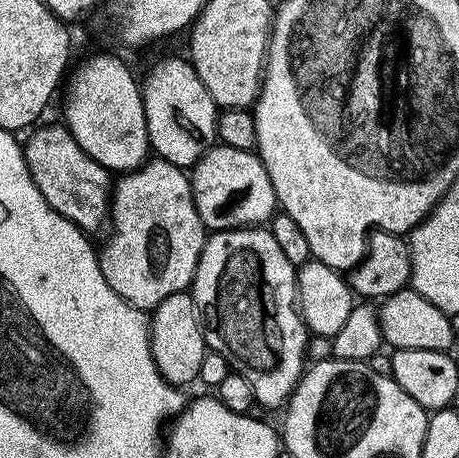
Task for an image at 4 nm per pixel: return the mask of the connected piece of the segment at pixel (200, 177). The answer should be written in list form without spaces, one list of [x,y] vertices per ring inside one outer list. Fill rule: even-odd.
[[[216,145],[190,172],[193,201],[208,232],[259,229],[270,224],[280,210],[269,173],[255,151]]]

